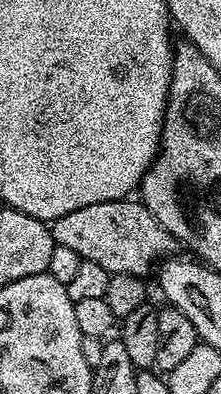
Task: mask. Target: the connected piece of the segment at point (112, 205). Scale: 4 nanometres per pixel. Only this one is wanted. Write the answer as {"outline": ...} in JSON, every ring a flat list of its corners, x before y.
{"outline":[[138,198,109,200,99,204,80,206,80,210,72,210,72,214,64,214,53,220,49,225,49,230,55,244,69,246,70,249,76,250,76,254,80,254,83,260,96,262,96,266,104,266,104,270,108,270,112,274,130,272,133,276,149,277,150,267,152,267,152,272,155,265,163,258,169,257,173,253,170,251,176,248,174,236,168,234,168,230,164,230,164,226,160,226,160,222,156,222,156,218]]}

